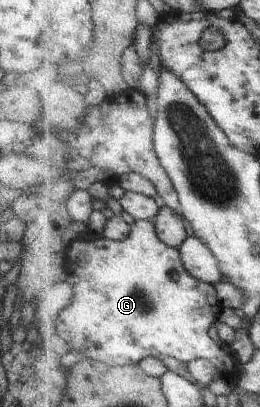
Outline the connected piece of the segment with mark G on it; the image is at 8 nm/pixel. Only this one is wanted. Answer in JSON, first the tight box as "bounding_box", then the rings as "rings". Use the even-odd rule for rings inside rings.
{"bounding_box":[45,220,242,382],"rings":[[[136,220],[131,224],[132,230],[129,237],[123,241],[108,240],[101,235],[94,234],[91,231],[72,229],[67,231],[56,231],[47,239],[48,257],[45,261],[54,261],[57,264],[57,273],[67,282],[69,282],[74,289],[74,298],[70,306],[67,306],[55,319],[53,328],[50,331],[55,341],[66,352],[67,358],[74,352],[74,349],[82,353],[83,359],[91,359],[100,361],[113,366],[126,366],[127,364],[137,364],[143,361],[145,357],[156,357],[157,355],[169,355],[182,362],[190,362],[199,358],[211,360],[219,371],[217,379],[224,378],[233,382],[237,380],[239,369],[242,367],[241,361],[234,357],[233,350],[230,346],[217,343],[209,337],[209,329],[218,318],[220,309],[219,299],[217,299],[217,289],[213,284],[202,282],[195,279],[189,272],[188,268],[184,266],[181,252],[178,249],[173,249],[165,245],[161,241],[160,236],[157,235],[156,225],[150,220]]]}

